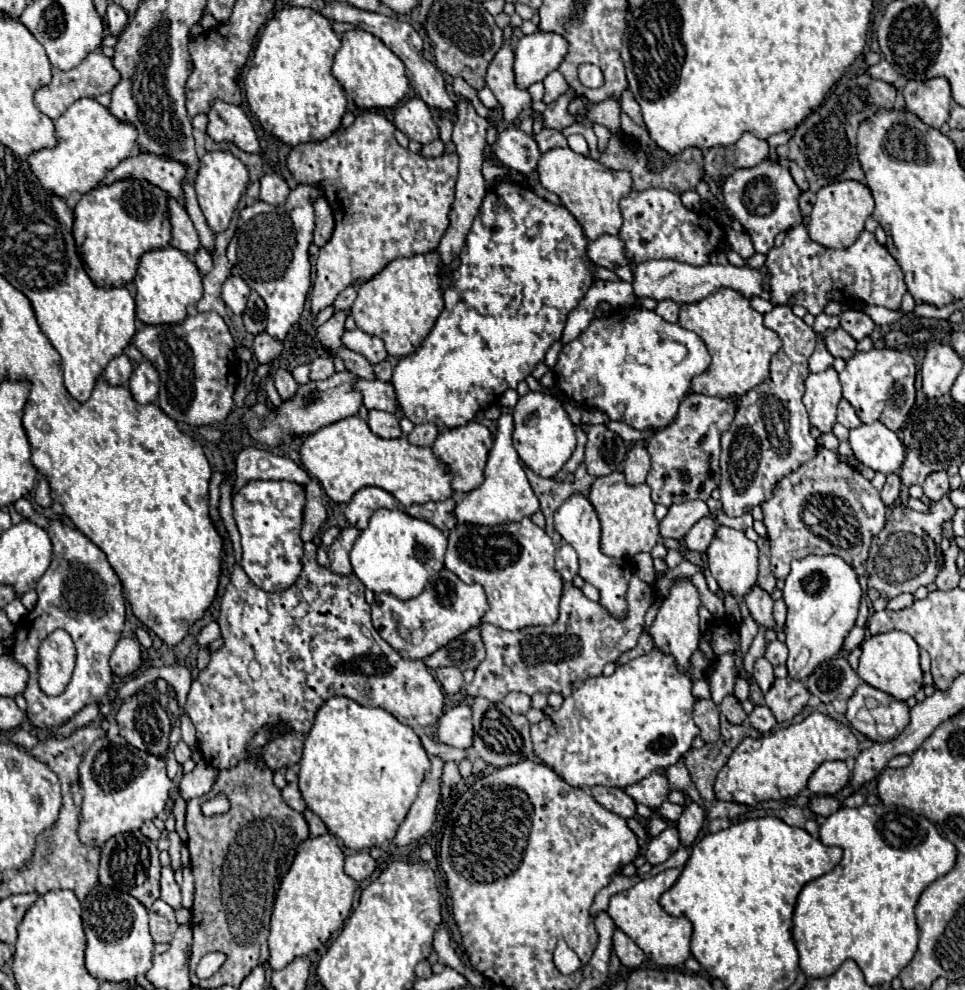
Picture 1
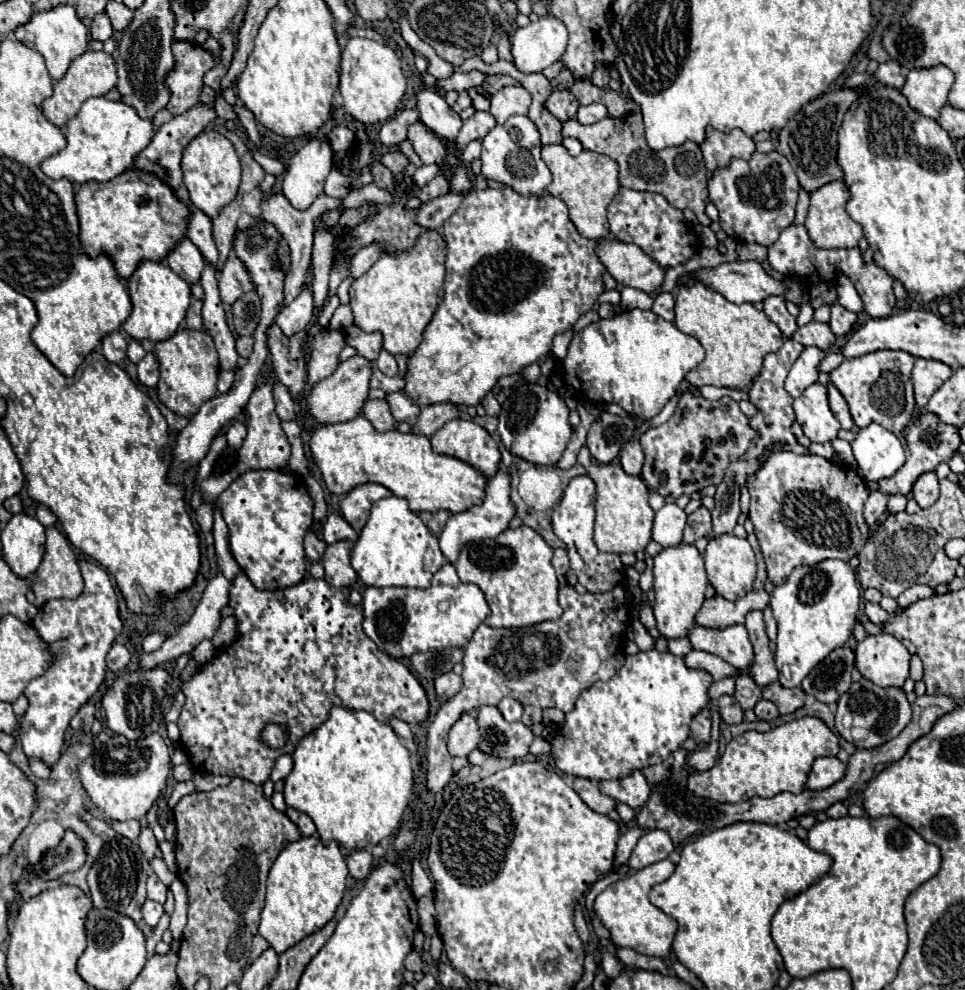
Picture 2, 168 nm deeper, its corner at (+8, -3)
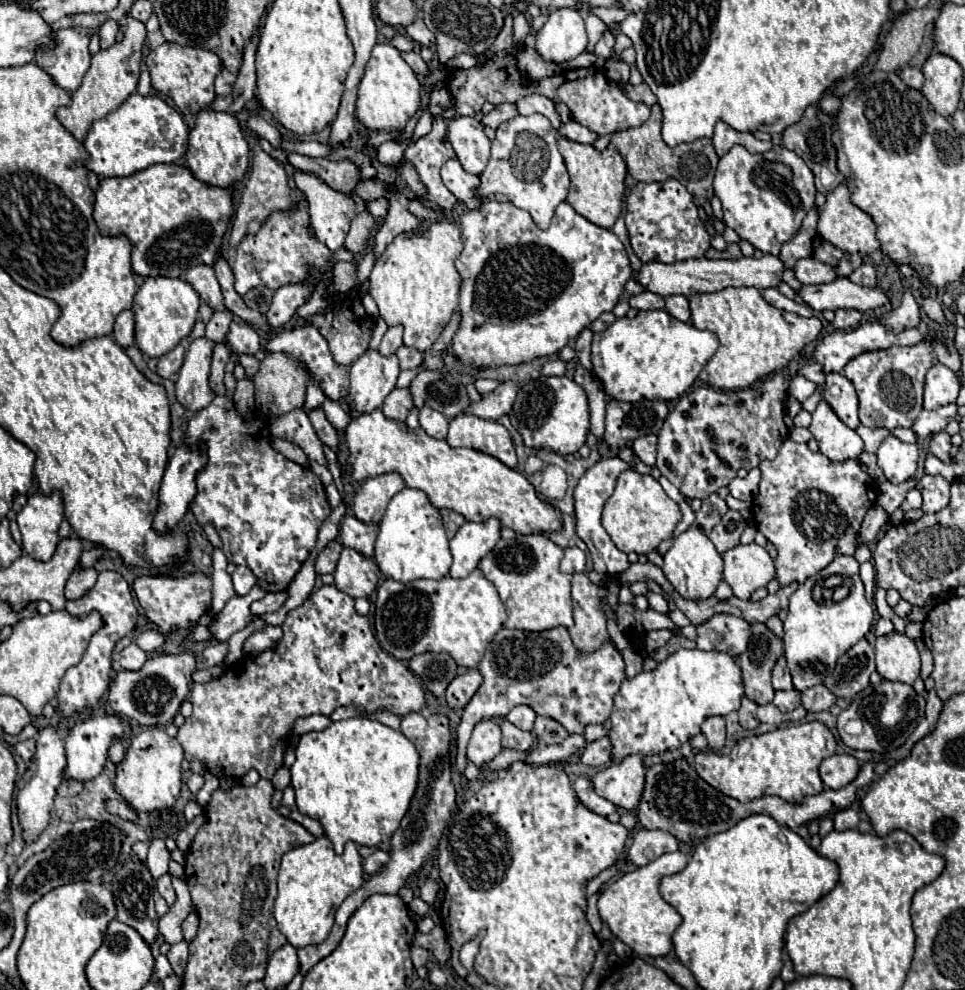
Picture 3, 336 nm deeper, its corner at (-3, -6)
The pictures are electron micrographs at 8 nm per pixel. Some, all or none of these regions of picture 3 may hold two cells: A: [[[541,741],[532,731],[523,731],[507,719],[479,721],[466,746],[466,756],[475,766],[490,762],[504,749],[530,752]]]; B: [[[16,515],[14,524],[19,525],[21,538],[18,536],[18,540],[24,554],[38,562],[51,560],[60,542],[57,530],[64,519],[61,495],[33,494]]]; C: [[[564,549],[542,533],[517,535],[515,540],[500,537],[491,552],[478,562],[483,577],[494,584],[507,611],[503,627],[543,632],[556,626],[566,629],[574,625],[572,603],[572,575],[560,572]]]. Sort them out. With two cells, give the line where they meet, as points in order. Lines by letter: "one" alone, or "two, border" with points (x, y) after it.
A: two, border (498, 722), (497, 725), (501, 732), (501, 746), (503, 749)
B: one
C: one

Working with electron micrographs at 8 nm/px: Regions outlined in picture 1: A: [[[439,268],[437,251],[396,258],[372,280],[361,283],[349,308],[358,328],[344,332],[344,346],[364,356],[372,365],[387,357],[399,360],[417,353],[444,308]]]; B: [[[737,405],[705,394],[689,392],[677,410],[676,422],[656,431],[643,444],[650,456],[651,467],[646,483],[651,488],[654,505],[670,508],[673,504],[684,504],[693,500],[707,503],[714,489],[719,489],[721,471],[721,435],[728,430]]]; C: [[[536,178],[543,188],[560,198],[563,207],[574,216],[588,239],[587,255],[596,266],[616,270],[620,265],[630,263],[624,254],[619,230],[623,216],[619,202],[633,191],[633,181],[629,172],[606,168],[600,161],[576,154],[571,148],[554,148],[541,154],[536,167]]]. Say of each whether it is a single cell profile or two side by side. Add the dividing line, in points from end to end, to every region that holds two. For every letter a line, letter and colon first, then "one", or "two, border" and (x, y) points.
A: two, border (357, 328), (377, 336), (383, 342), (385, 351), (389, 356)
B: one
C: two, border (616, 235), (603, 233), (589, 241)

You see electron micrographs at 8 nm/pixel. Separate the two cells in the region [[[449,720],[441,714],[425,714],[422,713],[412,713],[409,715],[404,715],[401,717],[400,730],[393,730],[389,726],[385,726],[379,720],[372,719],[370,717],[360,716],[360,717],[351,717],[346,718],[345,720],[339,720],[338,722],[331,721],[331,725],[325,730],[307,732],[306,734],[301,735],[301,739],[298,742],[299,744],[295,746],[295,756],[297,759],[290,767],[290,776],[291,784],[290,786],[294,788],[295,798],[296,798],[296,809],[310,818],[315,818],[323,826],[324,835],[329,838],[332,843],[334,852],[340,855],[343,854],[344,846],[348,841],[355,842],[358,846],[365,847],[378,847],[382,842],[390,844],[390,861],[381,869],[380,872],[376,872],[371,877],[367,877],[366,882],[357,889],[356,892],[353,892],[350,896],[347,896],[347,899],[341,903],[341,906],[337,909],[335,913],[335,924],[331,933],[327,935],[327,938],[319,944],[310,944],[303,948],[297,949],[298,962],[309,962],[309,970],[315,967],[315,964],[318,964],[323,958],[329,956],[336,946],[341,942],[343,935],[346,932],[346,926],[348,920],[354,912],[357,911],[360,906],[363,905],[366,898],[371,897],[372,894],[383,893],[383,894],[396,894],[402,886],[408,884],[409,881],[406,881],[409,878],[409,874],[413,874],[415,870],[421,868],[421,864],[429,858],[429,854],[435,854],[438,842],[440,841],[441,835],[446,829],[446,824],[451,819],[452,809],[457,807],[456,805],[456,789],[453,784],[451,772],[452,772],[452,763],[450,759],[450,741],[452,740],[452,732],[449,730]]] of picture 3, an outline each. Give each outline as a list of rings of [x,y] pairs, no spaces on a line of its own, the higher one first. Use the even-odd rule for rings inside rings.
[[[412,713],[401,717],[400,732],[405,735],[410,742],[415,745],[420,756],[419,782],[415,794],[408,806],[408,812],[401,820],[399,828],[392,834],[390,840],[390,861],[371,877],[367,877],[366,882],[353,892],[341,903],[335,913],[335,924],[327,938],[319,944],[310,944],[297,949],[298,962],[309,962],[309,970],[315,967],[323,958],[329,956],[336,946],[341,942],[346,932],[348,920],[366,898],[372,894],[396,894],[402,886],[408,884],[406,881],[409,874],[421,868],[421,864],[429,858],[429,854],[435,854],[441,835],[446,829],[446,824],[451,819],[452,809],[456,805],[456,789],[453,784],[451,772],[452,763],[450,759],[450,741],[452,732],[449,730],[449,720],[441,714]]]
[[[365,716],[331,721],[325,730],[302,734],[298,743],[295,746],[297,759],[290,767],[290,786],[294,788],[296,809],[321,823],[334,852],[343,854],[348,841],[365,847],[378,847],[382,842],[389,844],[418,787],[420,756],[415,745],[400,730]]]

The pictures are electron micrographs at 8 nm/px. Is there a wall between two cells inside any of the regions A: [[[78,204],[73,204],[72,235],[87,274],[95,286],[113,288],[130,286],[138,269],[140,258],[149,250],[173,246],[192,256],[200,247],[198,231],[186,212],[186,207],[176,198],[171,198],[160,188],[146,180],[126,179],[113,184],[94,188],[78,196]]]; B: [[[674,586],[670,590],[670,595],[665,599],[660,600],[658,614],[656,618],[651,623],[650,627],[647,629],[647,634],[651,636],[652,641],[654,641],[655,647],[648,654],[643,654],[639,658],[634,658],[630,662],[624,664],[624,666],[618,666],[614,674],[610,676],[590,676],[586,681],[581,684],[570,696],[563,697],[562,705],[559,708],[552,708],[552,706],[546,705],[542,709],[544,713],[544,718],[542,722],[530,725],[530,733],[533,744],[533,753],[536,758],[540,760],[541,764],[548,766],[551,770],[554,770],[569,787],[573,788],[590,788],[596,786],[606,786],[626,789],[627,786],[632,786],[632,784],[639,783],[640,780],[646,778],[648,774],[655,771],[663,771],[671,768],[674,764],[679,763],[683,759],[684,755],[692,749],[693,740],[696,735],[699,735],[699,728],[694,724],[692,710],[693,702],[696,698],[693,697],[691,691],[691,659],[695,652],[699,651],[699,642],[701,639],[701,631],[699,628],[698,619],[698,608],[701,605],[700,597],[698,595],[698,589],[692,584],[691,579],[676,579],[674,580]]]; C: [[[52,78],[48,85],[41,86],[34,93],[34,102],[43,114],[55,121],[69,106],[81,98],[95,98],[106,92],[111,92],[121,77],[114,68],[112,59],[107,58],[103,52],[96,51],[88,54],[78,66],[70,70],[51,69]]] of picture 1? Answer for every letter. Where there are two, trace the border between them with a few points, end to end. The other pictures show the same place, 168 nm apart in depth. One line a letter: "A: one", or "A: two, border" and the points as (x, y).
A: two, border (169, 197), (166, 200), (167, 218), (170, 224), (169, 244)
B: two, border (655, 647), (666, 653), (680, 671), (689, 674)
C: one

